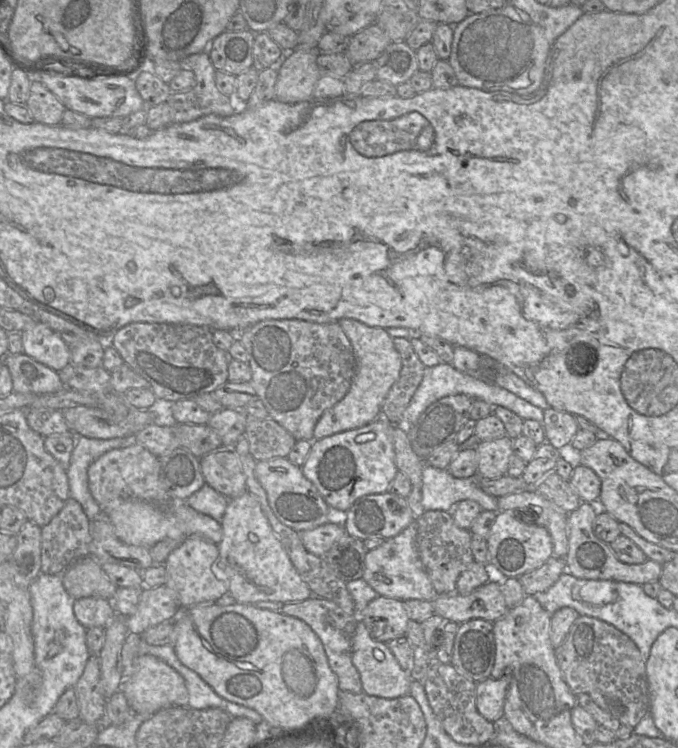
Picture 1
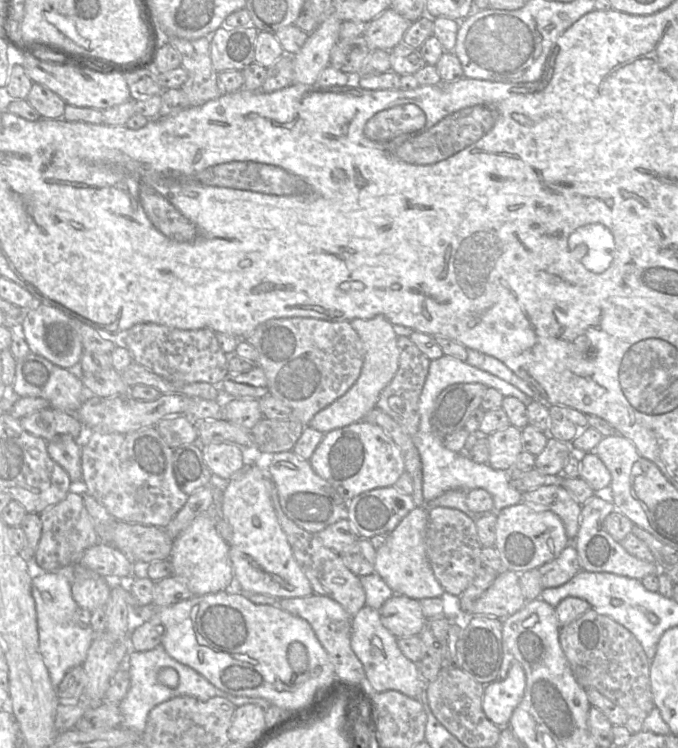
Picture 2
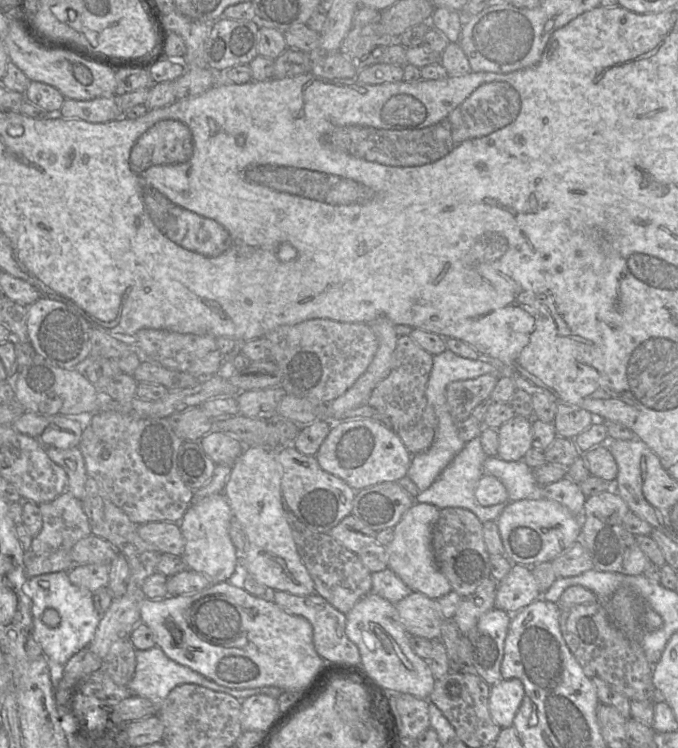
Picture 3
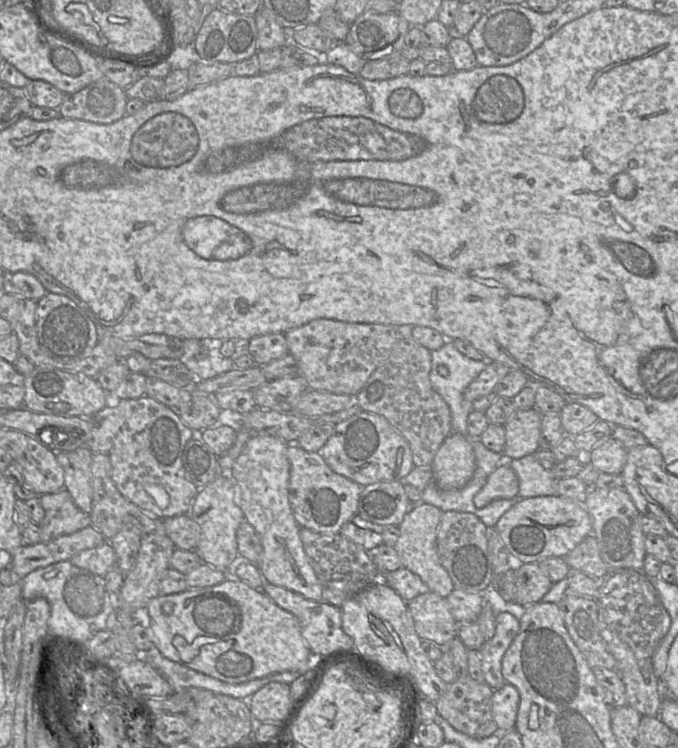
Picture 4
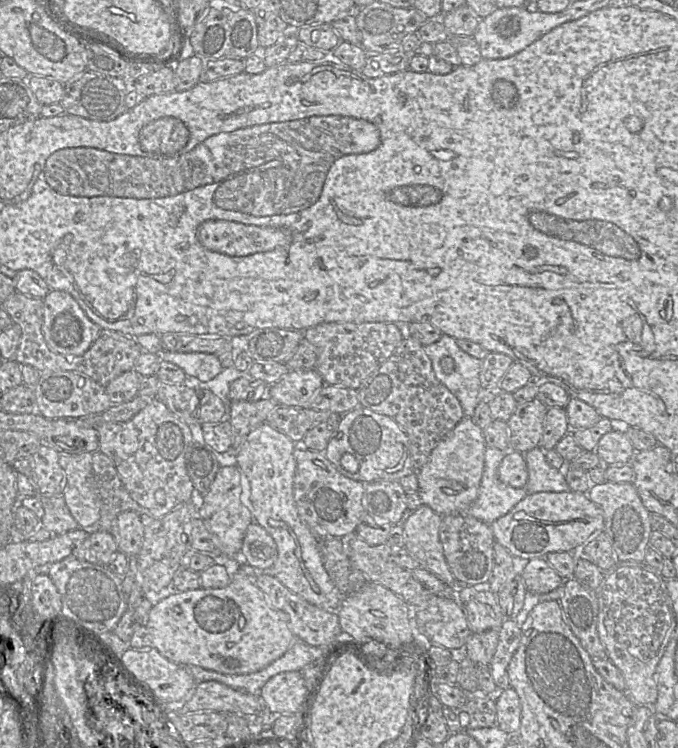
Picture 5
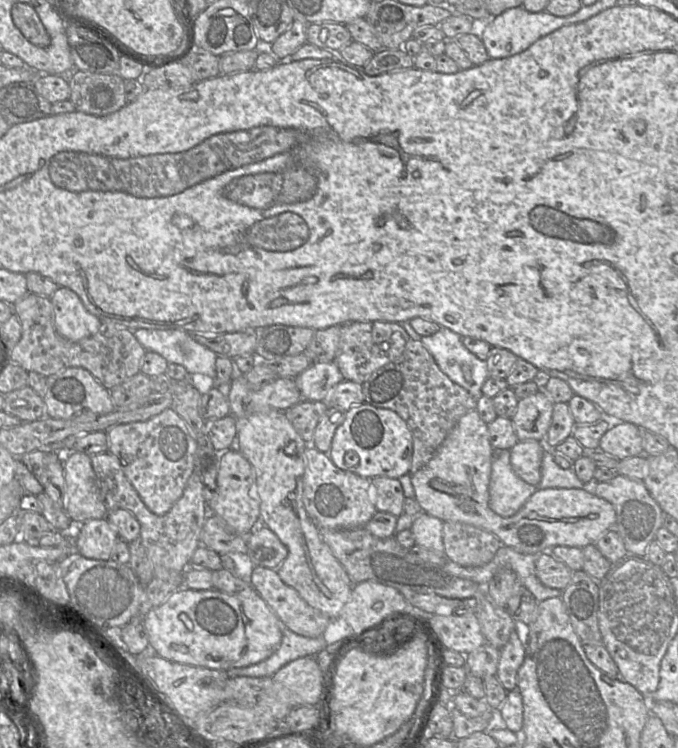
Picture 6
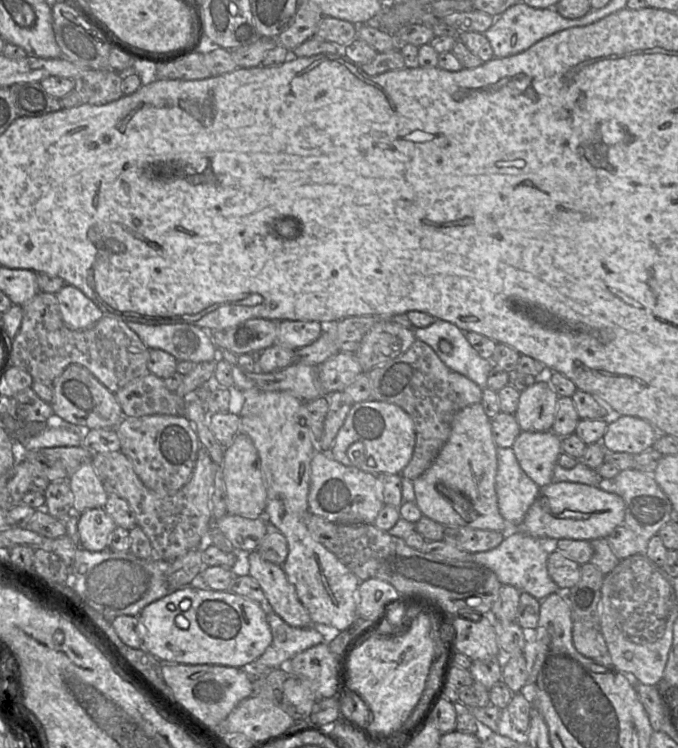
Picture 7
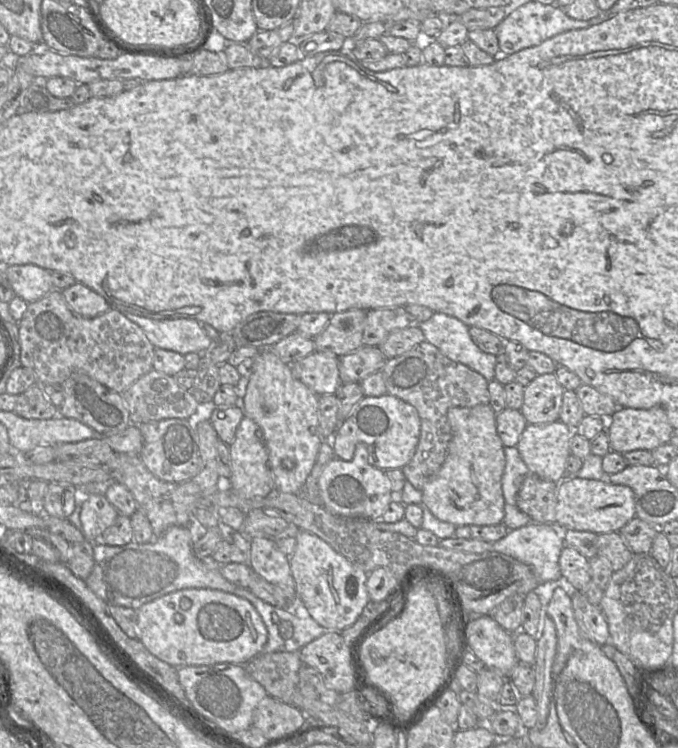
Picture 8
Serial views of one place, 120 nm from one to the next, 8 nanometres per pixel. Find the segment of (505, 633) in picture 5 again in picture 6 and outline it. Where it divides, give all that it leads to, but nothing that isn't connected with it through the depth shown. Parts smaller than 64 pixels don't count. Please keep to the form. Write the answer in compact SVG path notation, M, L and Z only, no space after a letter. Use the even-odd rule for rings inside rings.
M516 631L499 652L496 677L507 691L517 689L517 672L524 661L525 649Z

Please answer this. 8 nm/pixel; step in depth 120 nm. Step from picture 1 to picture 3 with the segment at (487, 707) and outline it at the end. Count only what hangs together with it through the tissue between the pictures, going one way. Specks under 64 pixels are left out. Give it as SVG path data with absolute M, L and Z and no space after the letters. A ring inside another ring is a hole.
M518 678L501 679L490 687L488 709L500 728L513 726L514 717L524 697L524 686Z

